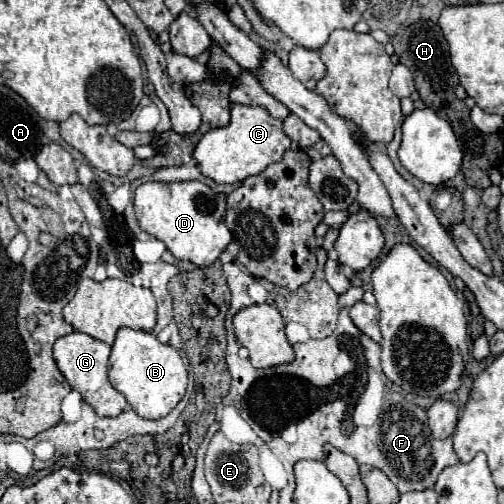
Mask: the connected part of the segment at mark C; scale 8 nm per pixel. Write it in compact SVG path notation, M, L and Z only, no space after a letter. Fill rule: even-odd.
M233 104L231 122L225 128L209 130L199 140L193 158L207 178L219 184L235 184L243 182L247 176L263 172L273 162L281 162L285 150L289 148L291 138L283 132L283 120L271 116L263 106Z

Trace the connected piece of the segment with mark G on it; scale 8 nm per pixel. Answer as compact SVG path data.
M71 332L53 344L53 358L57 362L59 372L65 376L69 386L73 390L77 390L89 406L93 406L93 410L99 416L119 416L127 406L125 396L121 392L117 392L107 378L109 352L111 352L111 348L105 342L101 342L89 334L83 334L83 332Z

